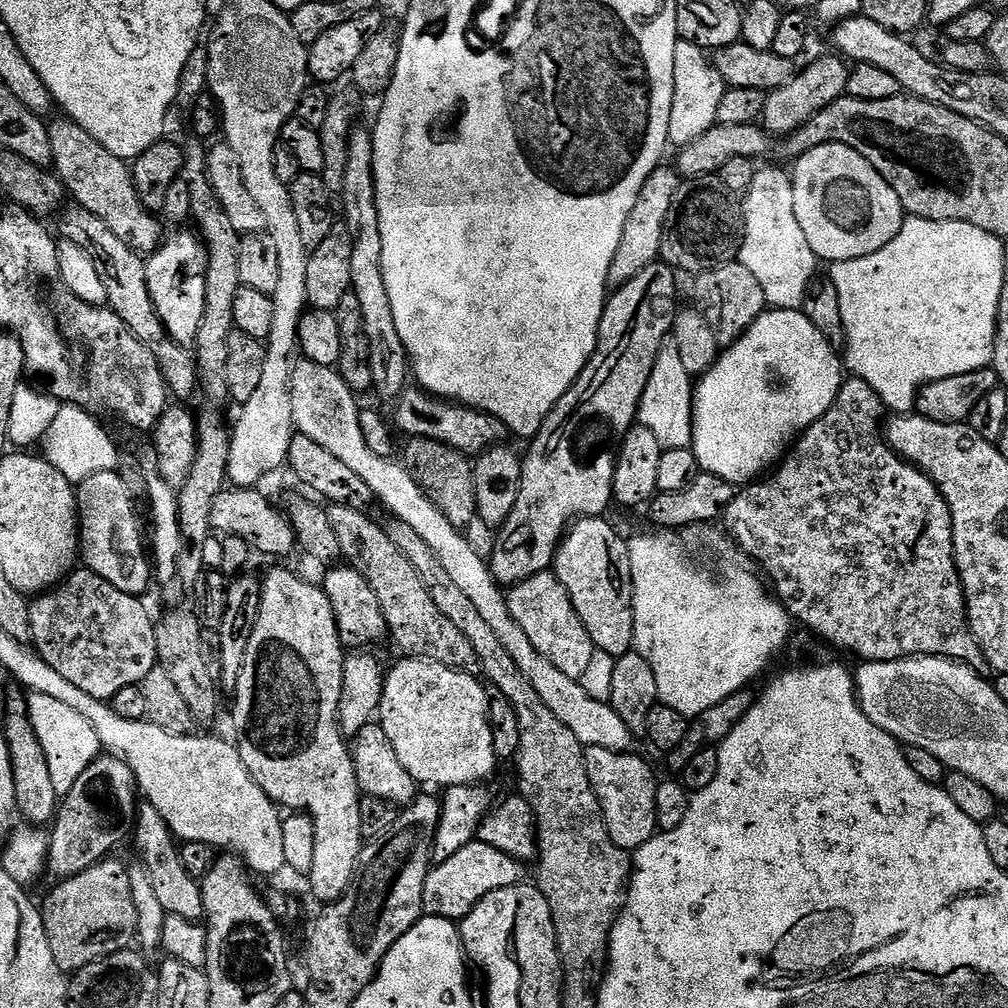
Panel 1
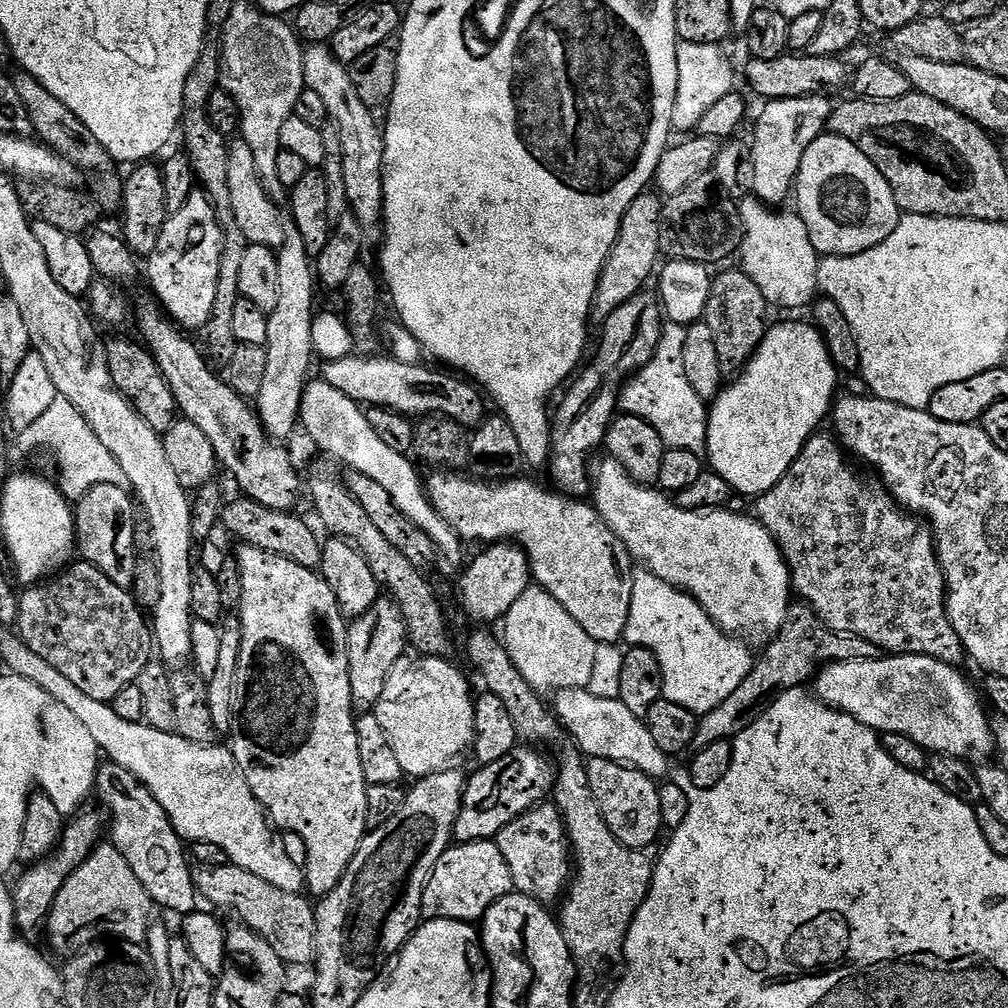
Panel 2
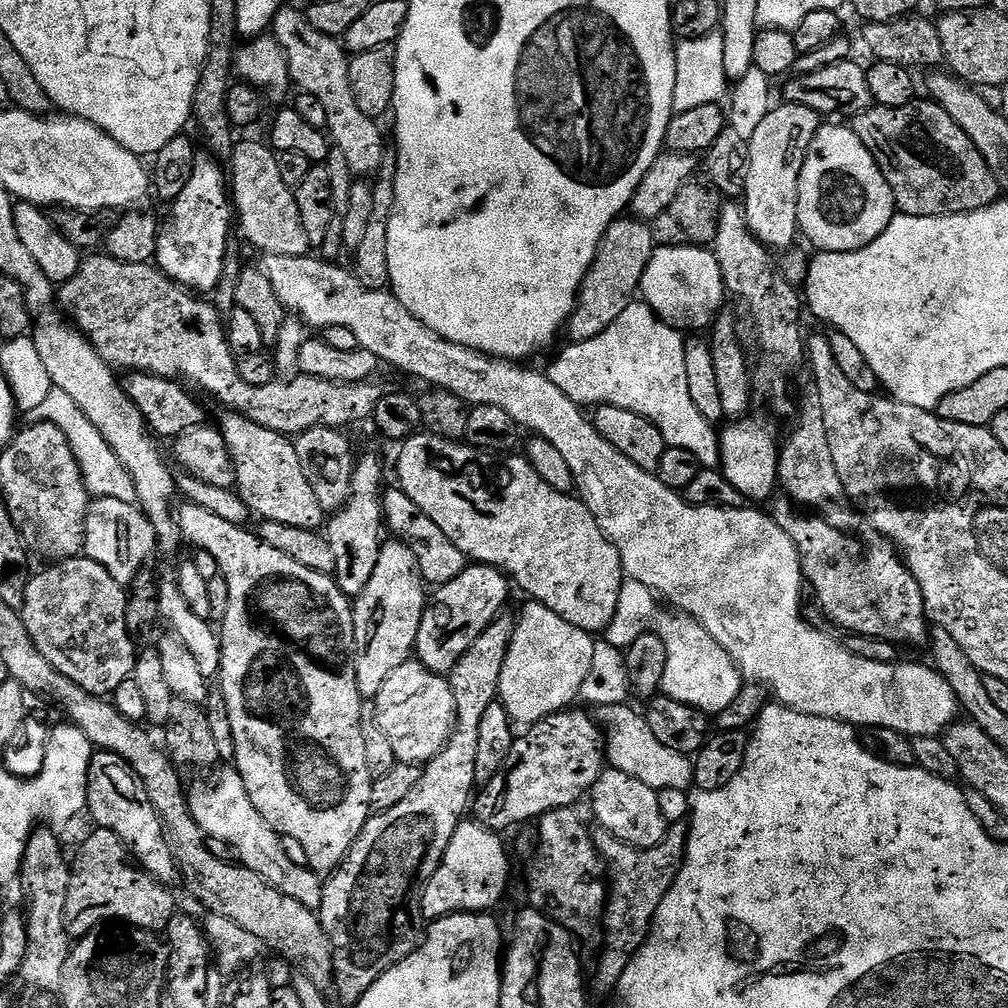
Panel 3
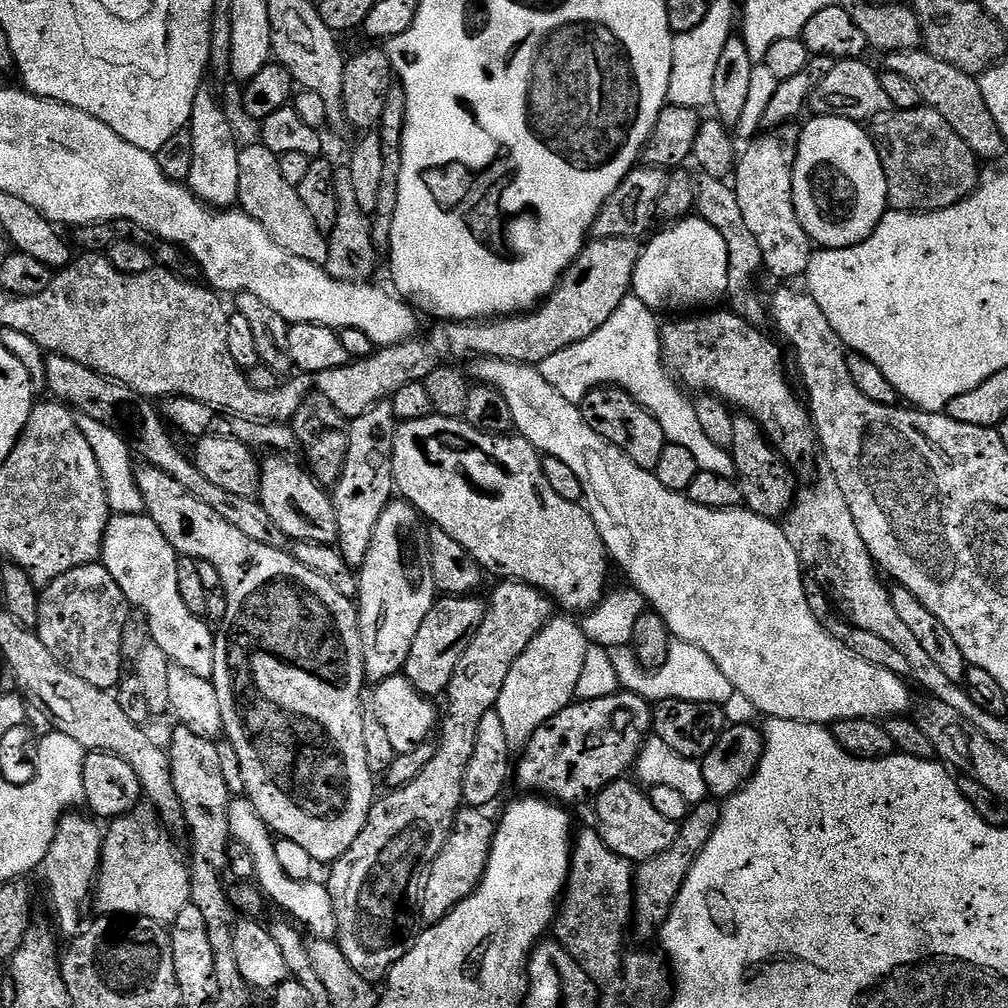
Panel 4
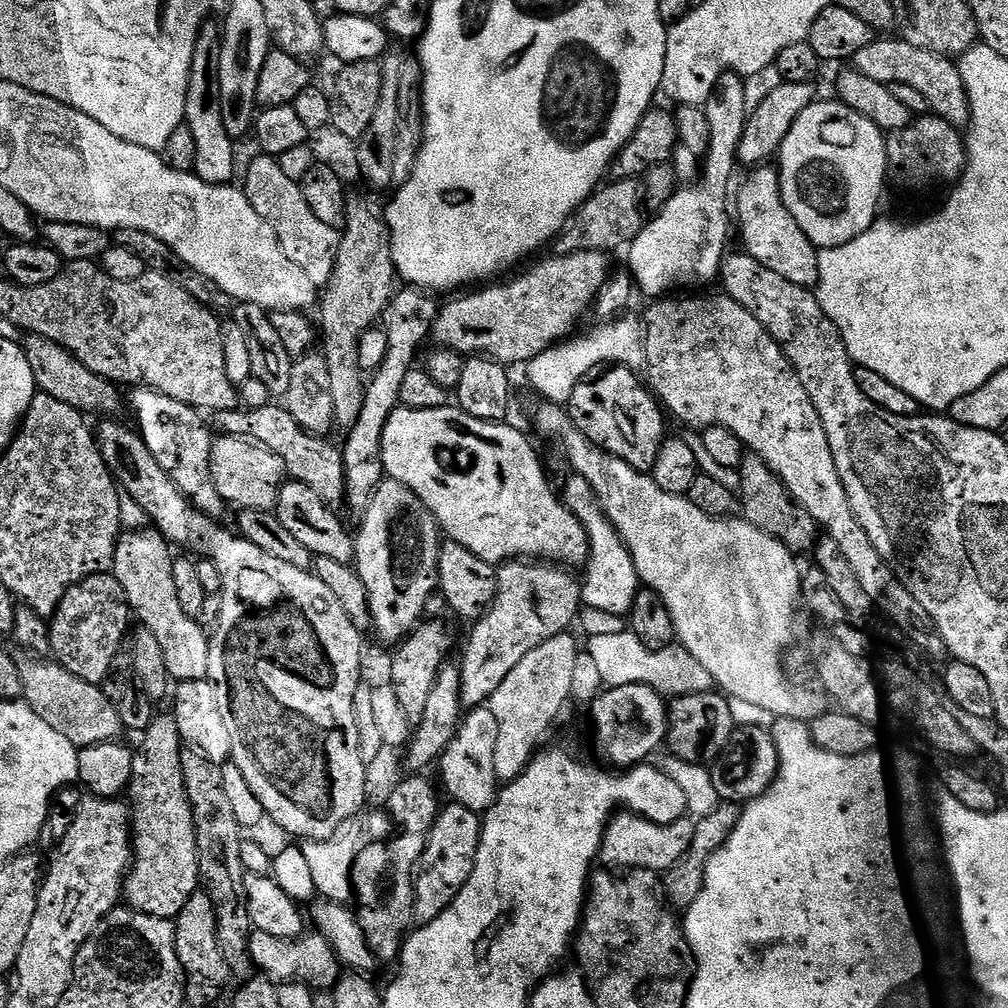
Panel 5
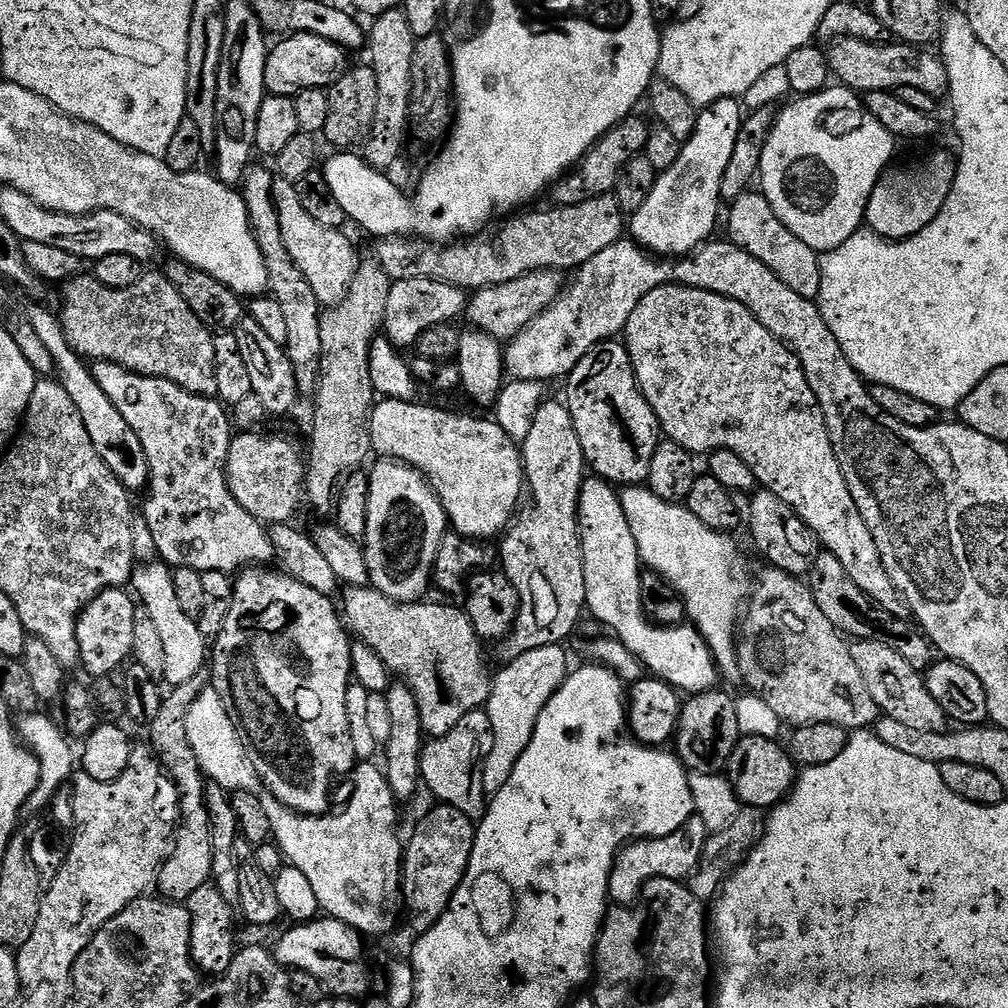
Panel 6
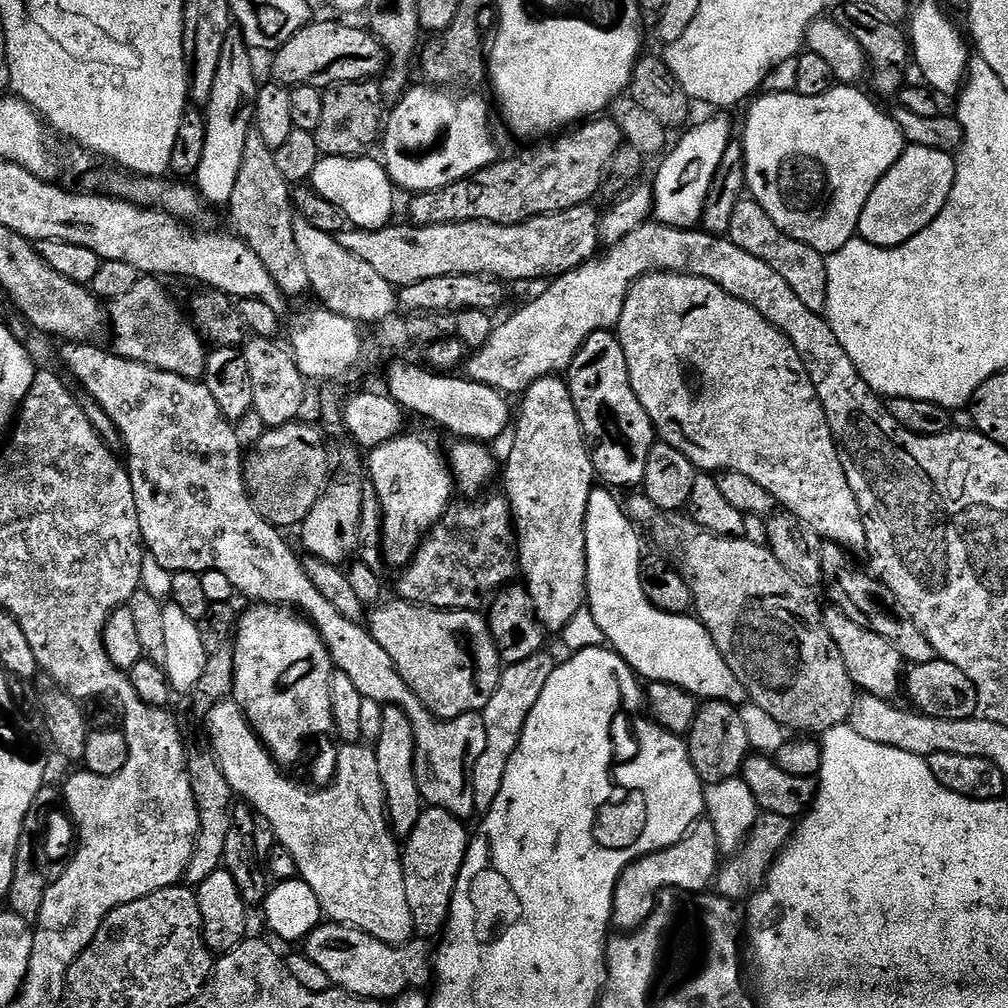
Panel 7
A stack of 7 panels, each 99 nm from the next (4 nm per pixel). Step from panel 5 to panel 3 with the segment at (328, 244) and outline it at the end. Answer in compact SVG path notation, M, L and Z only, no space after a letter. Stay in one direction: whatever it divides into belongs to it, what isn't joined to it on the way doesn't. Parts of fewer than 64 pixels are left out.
M244 140L235 145L230 157L230 200L238 221L238 232L264 256L307 256L310 245L293 188L279 177L276 152L267 143Z

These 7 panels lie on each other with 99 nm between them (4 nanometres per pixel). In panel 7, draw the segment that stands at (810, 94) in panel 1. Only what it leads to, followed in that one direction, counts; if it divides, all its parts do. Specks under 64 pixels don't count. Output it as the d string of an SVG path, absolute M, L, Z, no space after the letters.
M745 198L734 206L734 219L730 222L728 236L740 247L746 250L746 254L754 254L754 258L762 258L766 266L771 266L777 274L782 274L782 278L794 294L798 294L798 299L806 305L809 310L823 313L826 306L826 266L827 259L810 246L790 238L762 210L762 206L751 198Z

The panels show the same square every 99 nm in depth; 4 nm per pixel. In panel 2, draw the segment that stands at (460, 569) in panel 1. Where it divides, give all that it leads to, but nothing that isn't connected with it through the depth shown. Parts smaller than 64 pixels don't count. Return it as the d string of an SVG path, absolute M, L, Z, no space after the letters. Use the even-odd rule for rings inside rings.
M312 378L304 386L299 423L308 431L309 438L322 451L329 452L336 460L341 460L346 466L345 469L366 474L369 478L374 478L374 482L380 483L386 489L386 494L394 498L394 506L398 506L398 510L402 510L402 514L406 514L406 518L410 518L414 526L418 526L432 539L437 553L443 559L445 556L452 564L459 562L462 541L428 499L422 476L420 480L416 473L417 465L405 453L390 450L390 446L379 440L378 434L374 434L374 429L370 427L367 411L361 405L346 398L346 394L334 390L334 386L330 386L330 382L323 378ZM571 688L555 693L554 711L556 719L564 725L564 731L573 736L575 747L585 757L610 758L619 764L629 764L653 778L664 778L668 772L670 757L658 750L650 735L647 723L641 717L630 714L630 710L619 699L598 698L587 688Z

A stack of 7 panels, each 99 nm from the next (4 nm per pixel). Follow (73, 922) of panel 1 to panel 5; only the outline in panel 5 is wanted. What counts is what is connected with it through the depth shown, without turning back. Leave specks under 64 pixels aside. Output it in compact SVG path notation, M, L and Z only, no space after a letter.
M172 714L157 715L141 740L144 741L140 752L138 748L132 758L130 785L134 805L134 859L122 896L129 908L154 918L172 920L201 887L194 810L186 792L186 778L182 776L182 754L186 748Z

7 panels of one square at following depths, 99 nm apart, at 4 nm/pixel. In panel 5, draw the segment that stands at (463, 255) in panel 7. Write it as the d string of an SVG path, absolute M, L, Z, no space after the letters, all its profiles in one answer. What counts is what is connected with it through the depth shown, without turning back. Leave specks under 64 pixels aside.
M632 178L608 182L597 188L564 225L564 229L554 241L555 251L561 256L575 252L611 253L612 248L623 249L631 245L646 223L646 215L644 216L643 210L640 209L640 196L642 200L641 185Z

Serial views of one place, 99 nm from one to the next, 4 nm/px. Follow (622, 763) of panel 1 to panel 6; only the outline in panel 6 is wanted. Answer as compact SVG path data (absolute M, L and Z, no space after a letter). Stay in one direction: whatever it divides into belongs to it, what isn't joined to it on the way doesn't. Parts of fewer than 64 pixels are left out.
M693 814L684 827L666 838L653 840L633 840L620 849L616 856L616 865L608 879L608 895L616 906L632 906L641 899L644 887L654 878L670 878L687 881L700 866L702 852L709 838L708 827L702 818Z

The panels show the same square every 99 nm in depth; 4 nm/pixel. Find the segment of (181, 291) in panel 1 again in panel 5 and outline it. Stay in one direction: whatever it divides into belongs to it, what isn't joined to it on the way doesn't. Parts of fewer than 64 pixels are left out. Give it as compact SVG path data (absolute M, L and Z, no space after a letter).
M212 23L203 24L198 34L198 42L190 66L192 77L188 80L184 123L188 125L190 134L194 134L194 143L197 148L194 157L194 174L202 178L202 182L232 184L236 176L237 145L232 135L226 130L226 122L222 118L220 79L218 78L218 66L222 66L222 28L219 23Z

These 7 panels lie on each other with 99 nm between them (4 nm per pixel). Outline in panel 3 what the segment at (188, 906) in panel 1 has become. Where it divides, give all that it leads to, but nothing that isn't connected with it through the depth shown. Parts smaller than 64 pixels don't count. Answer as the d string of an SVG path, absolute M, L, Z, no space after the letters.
M105 751L93 755L92 765L88 771L86 812L87 815L92 815L96 828L105 828L118 834L118 838L128 848L131 859L159 884L172 886L180 880L174 854L170 854L170 842L166 842L166 834L162 830L160 814L154 810L154 802L150 802L134 770L121 756L114 756L111 752Z

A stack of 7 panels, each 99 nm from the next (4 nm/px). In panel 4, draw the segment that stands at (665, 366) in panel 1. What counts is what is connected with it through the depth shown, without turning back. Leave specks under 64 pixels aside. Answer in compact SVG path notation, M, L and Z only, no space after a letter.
M630 294L614 310L609 321L600 326L589 338L584 338L582 342L574 343L565 350L560 350L552 354L550 358L538 367L540 373L562 398L566 398L571 404L579 405L584 400L586 394L598 387L619 387L624 392L630 394L638 403L643 406L662 427L665 441L678 446L683 446L690 453L694 454L698 466L703 472L719 474L727 480L737 477L731 453L716 443L703 432L703 427L699 424L698 414L695 405L684 396L686 395L679 385L672 379L663 363L663 352L661 350L661 325L657 315L647 308L635 294Z

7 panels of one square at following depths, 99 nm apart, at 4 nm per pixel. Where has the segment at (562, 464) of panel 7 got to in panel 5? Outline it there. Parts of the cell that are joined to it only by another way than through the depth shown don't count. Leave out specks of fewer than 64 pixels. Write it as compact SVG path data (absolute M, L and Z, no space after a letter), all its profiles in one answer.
M516 558L505 563L497 571L498 590L491 608L471 625L472 633L468 636L468 645L464 648L464 658L458 662L460 670L460 703L471 710L487 705L492 699L494 690L502 686L506 674L530 654L530 650L538 650L542 642L550 642L550 638L563 636L569 631L571 624L577 623L582 611L582 584L571 576L569 569L557 566L552 562L525 562Z

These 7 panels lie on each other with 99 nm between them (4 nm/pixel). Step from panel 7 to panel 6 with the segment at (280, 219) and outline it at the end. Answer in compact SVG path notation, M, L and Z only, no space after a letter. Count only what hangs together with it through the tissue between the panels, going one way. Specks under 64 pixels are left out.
M259 162L253 163L248 171L244 173L242 195L248 211L248 221L252 227L252 233L258 242L258 250L262 250L262 256L268 267L268 284L271 295L278 302L278 306L282 306L282 315L286 321L286 342L284 347L290 358L290 366L294 366L296 385L300 387L301 393L307 394L308 392L308 394L312 394L315 393L320 381L320 355L322 354L320 313L322 305L318 302L314 289L310 287L310 282L306 282L302 270L298 270L298 266L294 266L294 258L290 258L290 250L286 250L286 242L282 242L282 226L278 222L278 210L276 209L274 194L272 193L274 176L269 169L268 172Z

